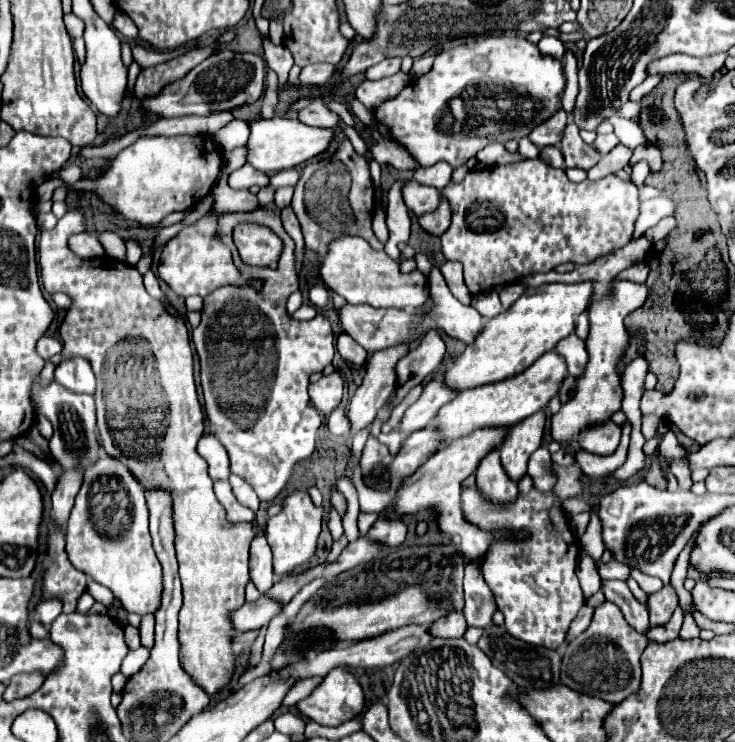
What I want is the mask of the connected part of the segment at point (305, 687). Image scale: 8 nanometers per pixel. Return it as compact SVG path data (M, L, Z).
M312 676L312 678L302 680L300 684L296 684L296 688L292 688L292 692L288 692L288 696L284 698L282 706L286 706L286 708L288 706L296 706L300 700L308 698L312 694L312 690L322 684L322 680L324 680L324 676Z

